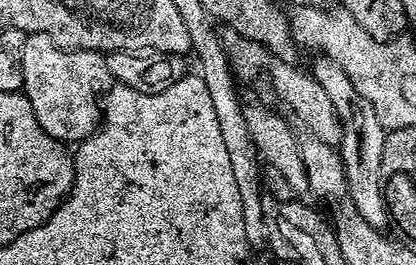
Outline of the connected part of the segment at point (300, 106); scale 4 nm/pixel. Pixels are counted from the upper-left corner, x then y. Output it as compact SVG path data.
M239 35L232 37L233 41L227 42L226 50L231 70L237 78L256 77L263 69L268 69L270 83L279 99L290 109L295 119L309 132L313 140L318 140L327 145L339 146L342 139L342 123L334 111L334 103L326 96L326 91L313 80L309 72L300 70L296 65L287 65L284 61L277 61L271 53L267 53L261 45L248 41Z

